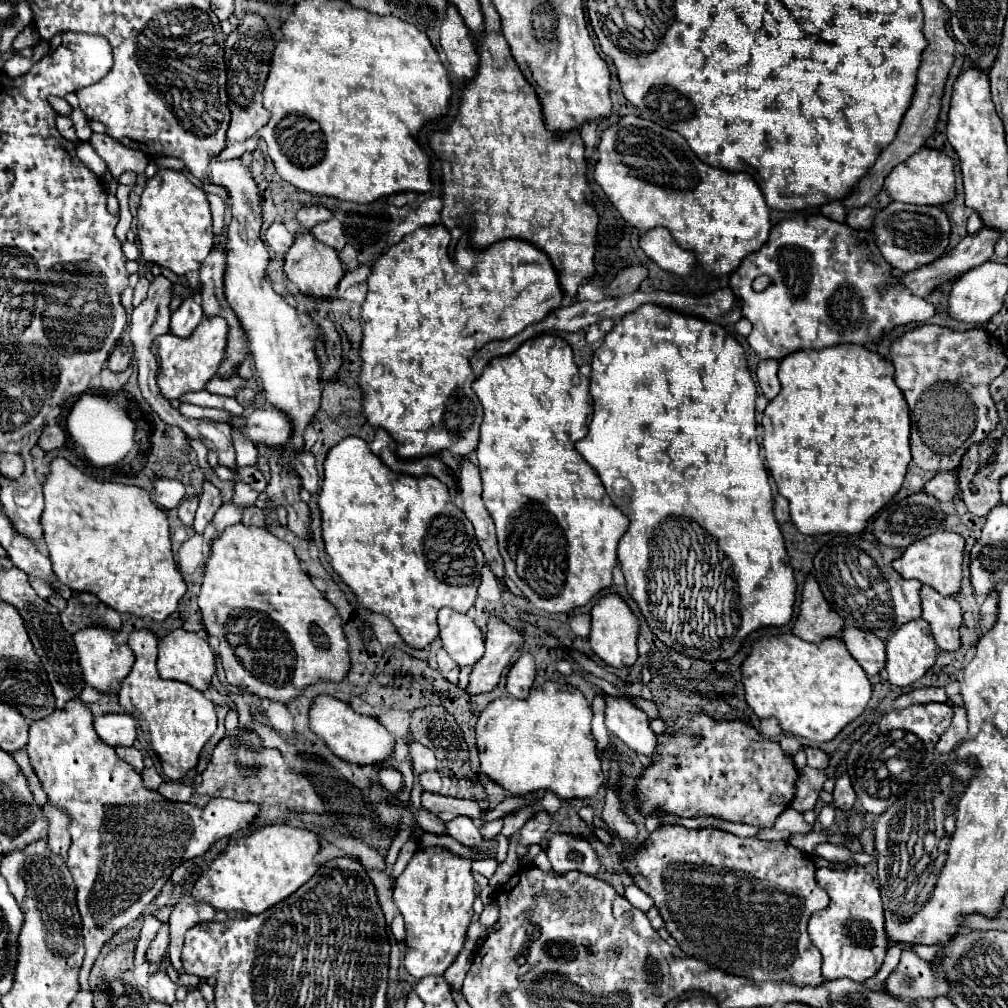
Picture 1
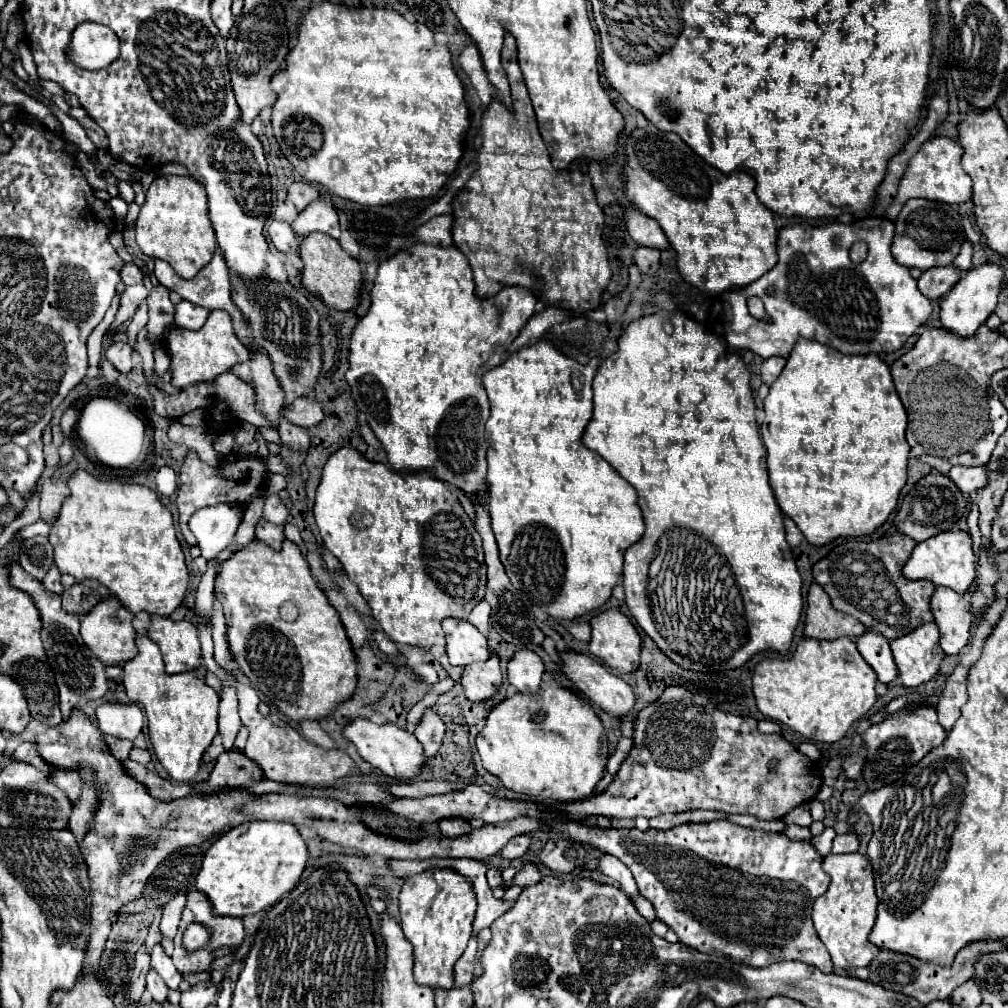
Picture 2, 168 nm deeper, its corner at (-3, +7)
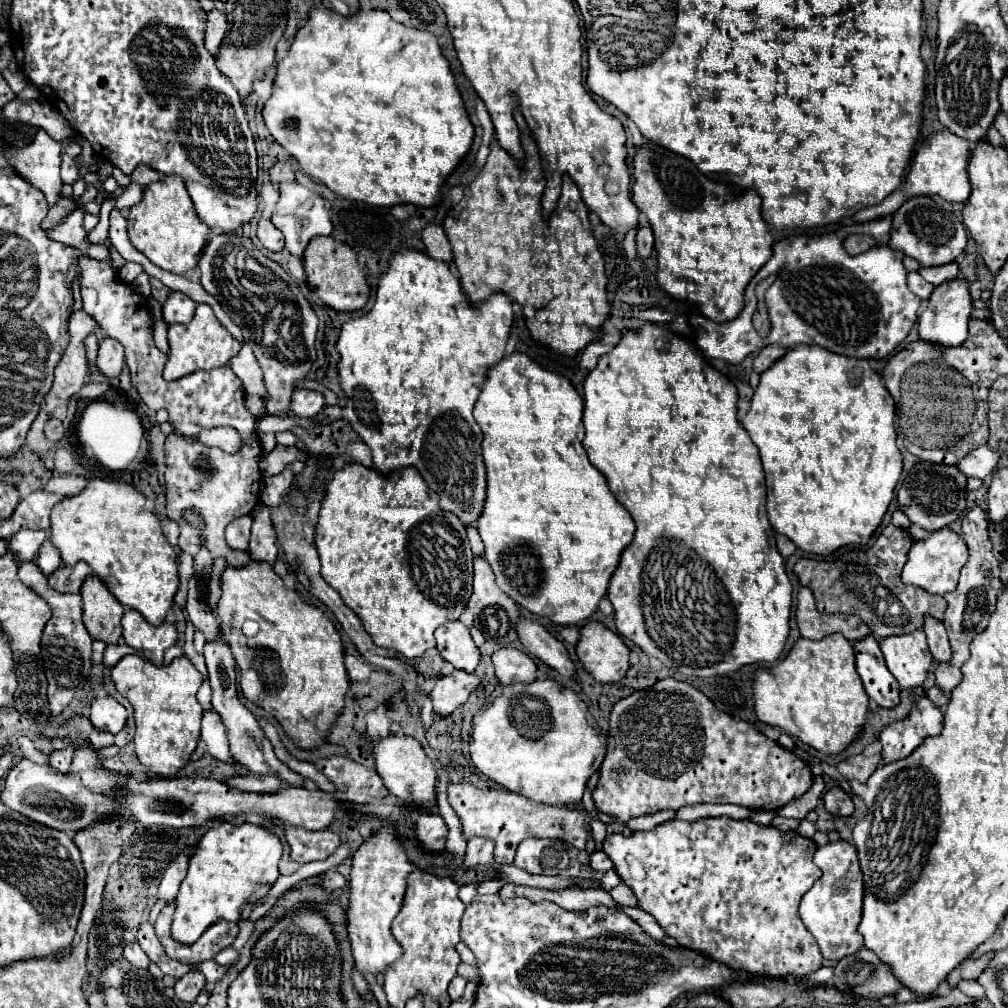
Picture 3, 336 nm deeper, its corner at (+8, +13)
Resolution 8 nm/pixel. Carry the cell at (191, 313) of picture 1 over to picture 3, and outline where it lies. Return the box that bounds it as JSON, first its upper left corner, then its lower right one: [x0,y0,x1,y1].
[162,291,196,325]

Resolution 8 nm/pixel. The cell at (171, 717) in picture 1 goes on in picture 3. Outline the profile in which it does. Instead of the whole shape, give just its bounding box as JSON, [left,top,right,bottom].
[112,655,202,777]

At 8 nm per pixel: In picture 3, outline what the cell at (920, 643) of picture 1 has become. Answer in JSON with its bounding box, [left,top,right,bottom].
[880,631,932,689]

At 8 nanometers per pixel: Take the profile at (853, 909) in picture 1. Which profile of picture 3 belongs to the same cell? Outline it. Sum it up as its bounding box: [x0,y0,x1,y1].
[800,841,864,961]

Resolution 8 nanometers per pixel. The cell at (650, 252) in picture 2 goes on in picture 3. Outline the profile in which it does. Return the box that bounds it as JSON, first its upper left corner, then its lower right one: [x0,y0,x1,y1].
[636,223,654,259]

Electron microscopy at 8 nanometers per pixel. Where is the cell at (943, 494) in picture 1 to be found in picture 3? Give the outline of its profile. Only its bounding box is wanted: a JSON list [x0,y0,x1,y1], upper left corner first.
[956,445,1000,479]

